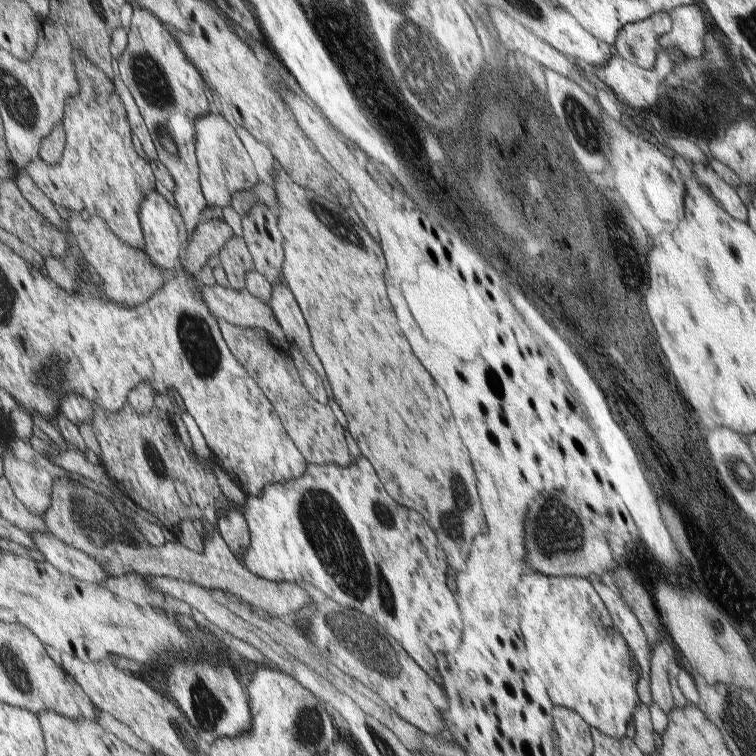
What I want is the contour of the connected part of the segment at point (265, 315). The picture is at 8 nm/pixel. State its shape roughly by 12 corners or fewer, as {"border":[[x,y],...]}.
{"border":[[204,285],[201,295],[217,320],[263,329],[281,349],[291,344],[271,306],[246,288]]}

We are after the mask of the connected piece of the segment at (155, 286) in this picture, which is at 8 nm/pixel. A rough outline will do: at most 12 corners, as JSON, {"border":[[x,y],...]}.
{"border":[[104,218],[68,228],[110,300],[137,306],[165,280]]}

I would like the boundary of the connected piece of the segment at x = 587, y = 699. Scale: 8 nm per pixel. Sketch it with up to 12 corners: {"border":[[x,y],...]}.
{"border":[[526,572],[519,626],[553,705],[612,739],[639,672],[586,577]]}

